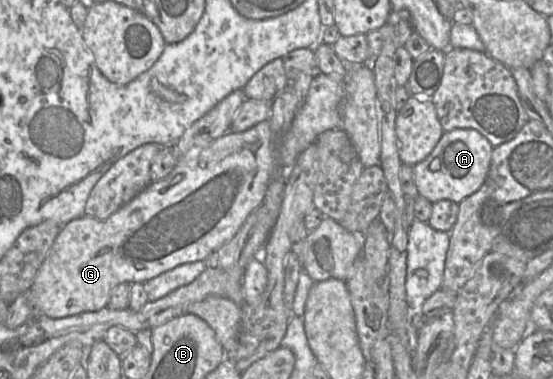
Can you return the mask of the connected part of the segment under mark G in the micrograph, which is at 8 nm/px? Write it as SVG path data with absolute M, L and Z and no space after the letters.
M316 72L305 102L299 106L289 129L281 136L274 135L268 119L243 132L229 130L209 146L191 149L177 160L166 178L152 181L145 190L108 218L99 220L83 215L62 226L30 287L35 309L51 318L99 311L108 306L112 290L120 283L144 283L178 265L205 261L213 251L229 242L247 217L263 203L276 165L288 172L319 134L341 128L337 106L343 98L343 81Z

